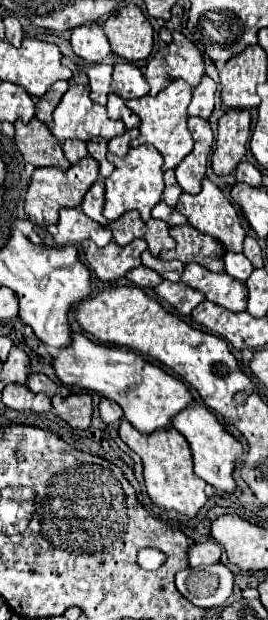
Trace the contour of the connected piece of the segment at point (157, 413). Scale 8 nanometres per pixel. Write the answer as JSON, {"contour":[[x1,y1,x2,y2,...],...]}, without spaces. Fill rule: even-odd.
{"contour":[[73,333,71,345,57,351,53,357,53,369,61,383,95,391,101,397,119,403,125,411,125,419,141,433,151,433,163,425,167,427,183,407,193,403,189,389,177,377,161,371,161,367,145,361,135,351,97,345,81,333]]}

